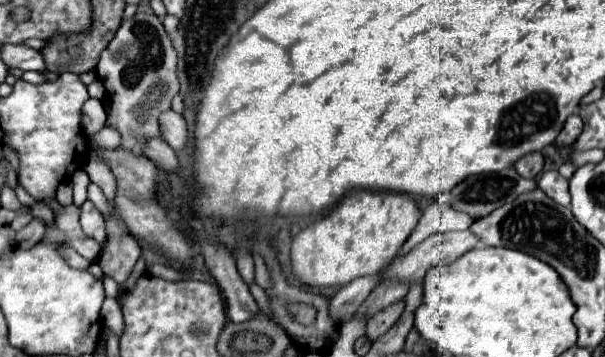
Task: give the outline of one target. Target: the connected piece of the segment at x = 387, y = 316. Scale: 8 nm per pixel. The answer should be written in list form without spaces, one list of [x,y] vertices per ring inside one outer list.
[[[405,301],[395,303],[393,307],[387,307],[385,311],[377,313],[377,315],[367,323],[367,337],[369,337],[369,341],[377,341],[381,335],[385,335],[385,333],[397,323],[397,319],[401,317],[403,309],[405,309]]]

